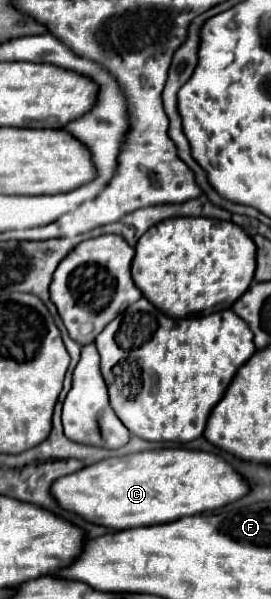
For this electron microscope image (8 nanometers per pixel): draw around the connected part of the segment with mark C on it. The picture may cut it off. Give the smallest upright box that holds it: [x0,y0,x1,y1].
[50,449,250,531]

